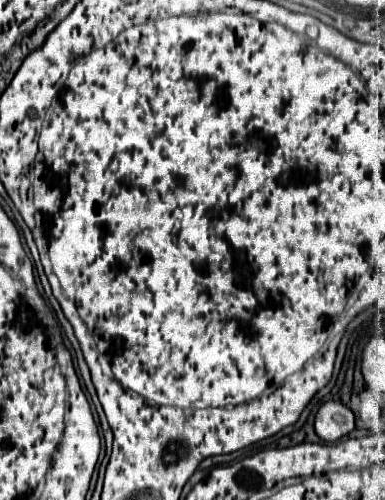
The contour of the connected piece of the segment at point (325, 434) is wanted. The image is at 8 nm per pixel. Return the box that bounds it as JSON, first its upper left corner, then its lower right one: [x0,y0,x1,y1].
[315,401,355,443]

